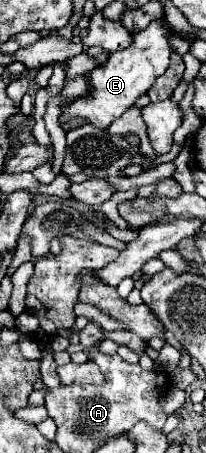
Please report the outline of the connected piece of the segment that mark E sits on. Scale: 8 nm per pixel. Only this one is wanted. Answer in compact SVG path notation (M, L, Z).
M151 20L151 24L145 30L139 30L133 34L133 46L113 52L107 60L107 64L95 68L87 74L91 82L91 92L87 98L75 100L63 108L61 120L69 120L73 116L85 118L95 128L109 128L113 120L117 120L125 110L133 106L133 102L143 96L153 82L169 68L169 56L173 52L173 46L169 44L169 34L173 32L171 24L167 20Z

